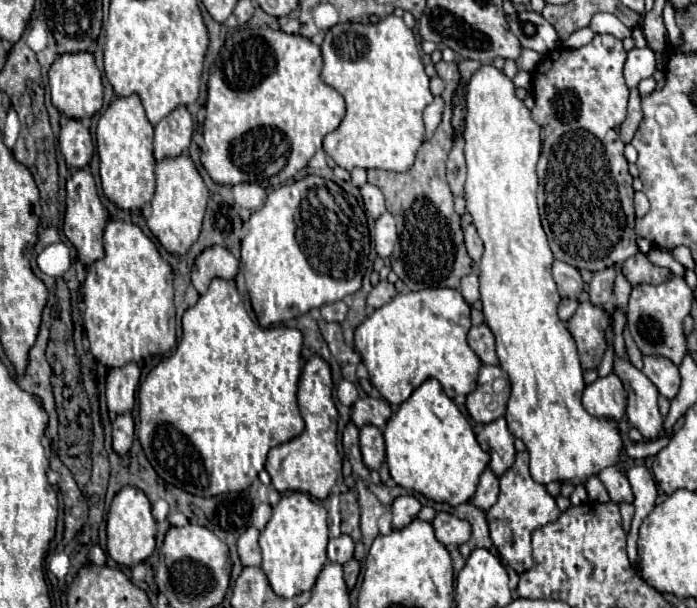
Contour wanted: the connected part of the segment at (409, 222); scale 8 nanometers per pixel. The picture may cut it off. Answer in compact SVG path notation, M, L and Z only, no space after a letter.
M440 61L436 63L436 73L446 83L442 99L446 103L442 123L434 131L430 141L424 141L416 161L410 171L394 173L382 169L368 171L368 183L378 185L386 197L386 209L394 215L400 235L400 255L392 259L392 271L406 283L410 291L420 291L428 287L450 287L458 289L460 279L474 271L474 261L468 257L460 227L460 217L454 211L452 193L446 181L446 157L452 147L454 129L452 129L452 107L454 93L458 89L458 65Z

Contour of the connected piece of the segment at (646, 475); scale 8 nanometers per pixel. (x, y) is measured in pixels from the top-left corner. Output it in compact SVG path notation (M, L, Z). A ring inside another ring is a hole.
M632 465L626 469L626 477L632 485L632 493L634 493L634 519L628 531L628 557L636 569L636 539L638 539L638 529L642 525L642 519L652 511L654 501L656 501L656 481L652 477L652 473L644 467L644 465Z

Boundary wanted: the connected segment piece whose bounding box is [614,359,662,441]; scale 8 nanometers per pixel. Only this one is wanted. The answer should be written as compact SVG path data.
M616 359L614 373L622 379L628 393L626 415L630 423L642 433L646 441L658 439L662 431L662 415L658 411L658 391L650 379L638 371L630 361Z

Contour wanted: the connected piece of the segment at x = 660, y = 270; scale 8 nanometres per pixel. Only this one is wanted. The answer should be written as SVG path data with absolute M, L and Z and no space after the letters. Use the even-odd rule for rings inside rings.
M638 253L630 259L626 259L624 263L620 263L620 267L622 267L622 273L632 287L634 285L644 285L644 283L658 285L658 283L668 281L672 277L670 269L654 265L644 253Z

